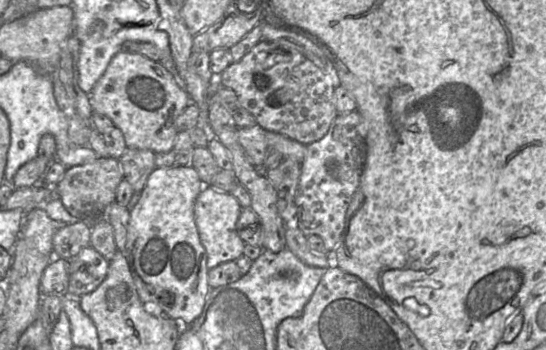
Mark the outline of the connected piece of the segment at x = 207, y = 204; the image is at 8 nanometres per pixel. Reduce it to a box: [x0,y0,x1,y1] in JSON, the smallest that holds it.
[194,185,244,269]

